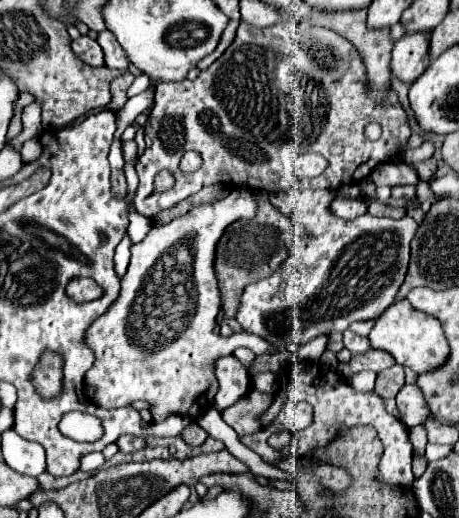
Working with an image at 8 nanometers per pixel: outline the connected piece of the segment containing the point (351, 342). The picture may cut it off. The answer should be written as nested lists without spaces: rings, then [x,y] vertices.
[[[347,329],[347,331],[343,333],[343,345],[345,345],[353,355],[359,355],[359,353],[365,353],[365,351],[371,349],[369,339],[353,333],[351,329]]]

